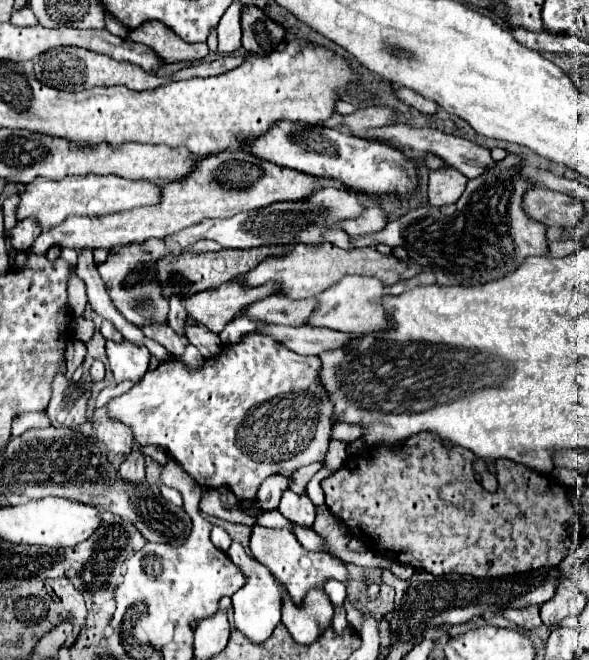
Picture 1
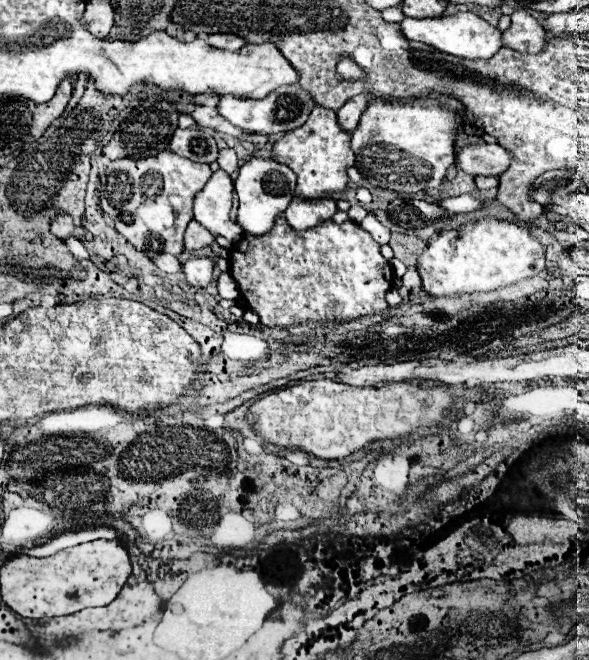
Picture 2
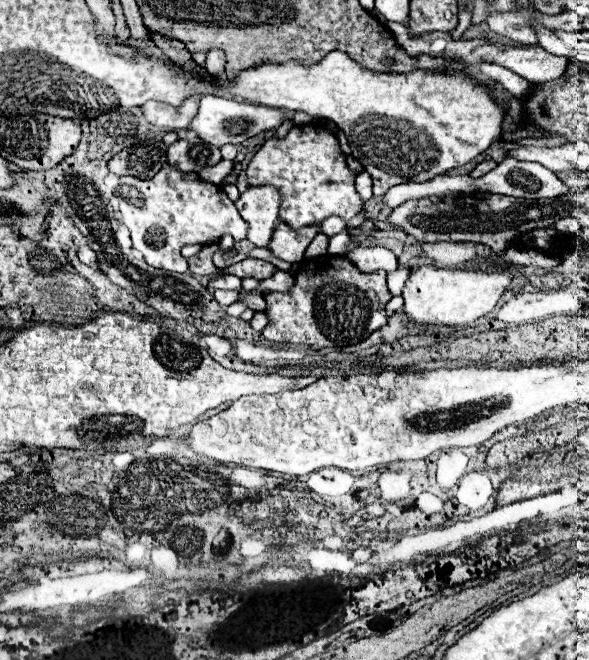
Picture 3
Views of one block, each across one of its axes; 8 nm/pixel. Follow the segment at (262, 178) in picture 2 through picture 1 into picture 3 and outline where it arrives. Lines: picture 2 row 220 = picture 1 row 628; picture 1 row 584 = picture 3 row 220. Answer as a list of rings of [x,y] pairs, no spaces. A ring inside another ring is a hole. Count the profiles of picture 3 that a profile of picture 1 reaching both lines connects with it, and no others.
[[[272,184],[248,186],[240,200],[236,200],[236,208],[242,220],[248,224],[248,240],[258,248],[266,248],[270,244],[274,226],[280,220],[280,202],[282,196]]]

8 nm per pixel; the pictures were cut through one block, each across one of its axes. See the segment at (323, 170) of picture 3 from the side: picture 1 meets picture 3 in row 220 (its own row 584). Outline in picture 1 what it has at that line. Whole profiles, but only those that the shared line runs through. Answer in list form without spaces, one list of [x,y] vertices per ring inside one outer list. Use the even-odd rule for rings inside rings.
[[[256,524],[252,528],[252,536],[250,536],[250,550],[252,550],[254,558],[260,564],[264,564],[280,580],[280,584],[288,590],[290,598],[296,604],[302,602],[302,598],[306,596],[306,592],[310,588],[322,588],[322,584],[328,578],[348,584],[348,570],[342,560],[338,560],[326,552],[310,552],[310,550],[302,548],[290,528],[272,530],[272,528],[264,528],[264,526]]]

